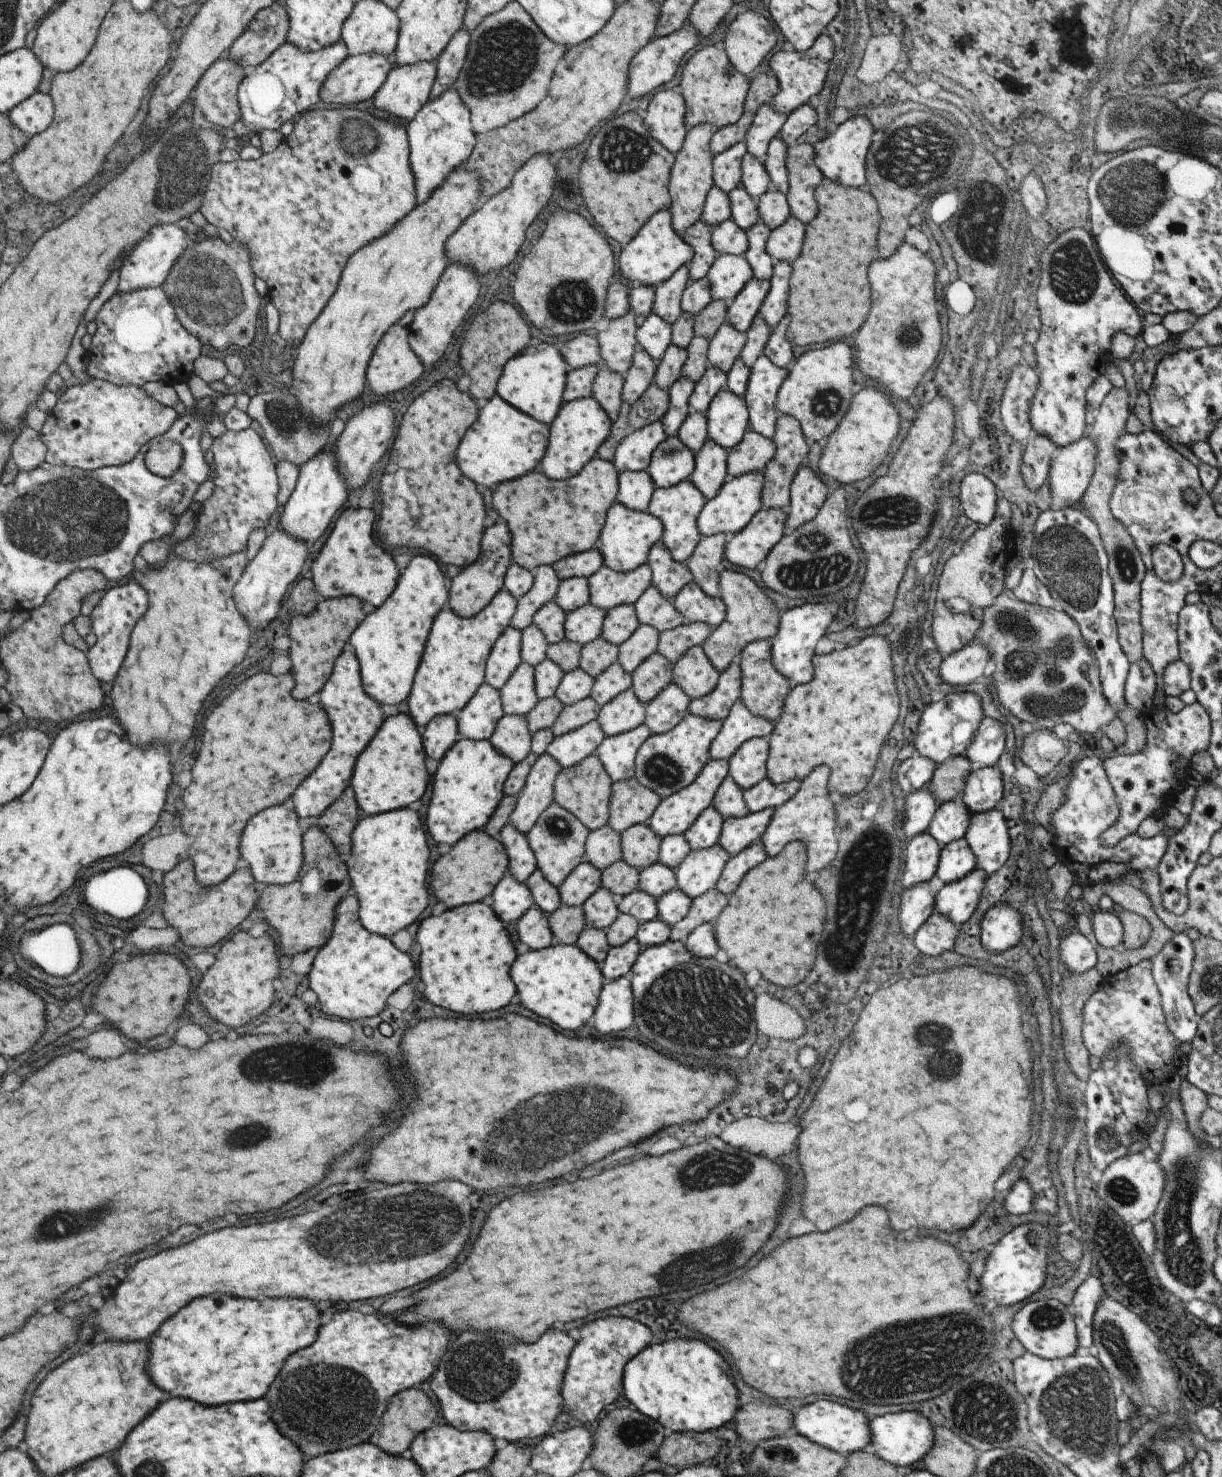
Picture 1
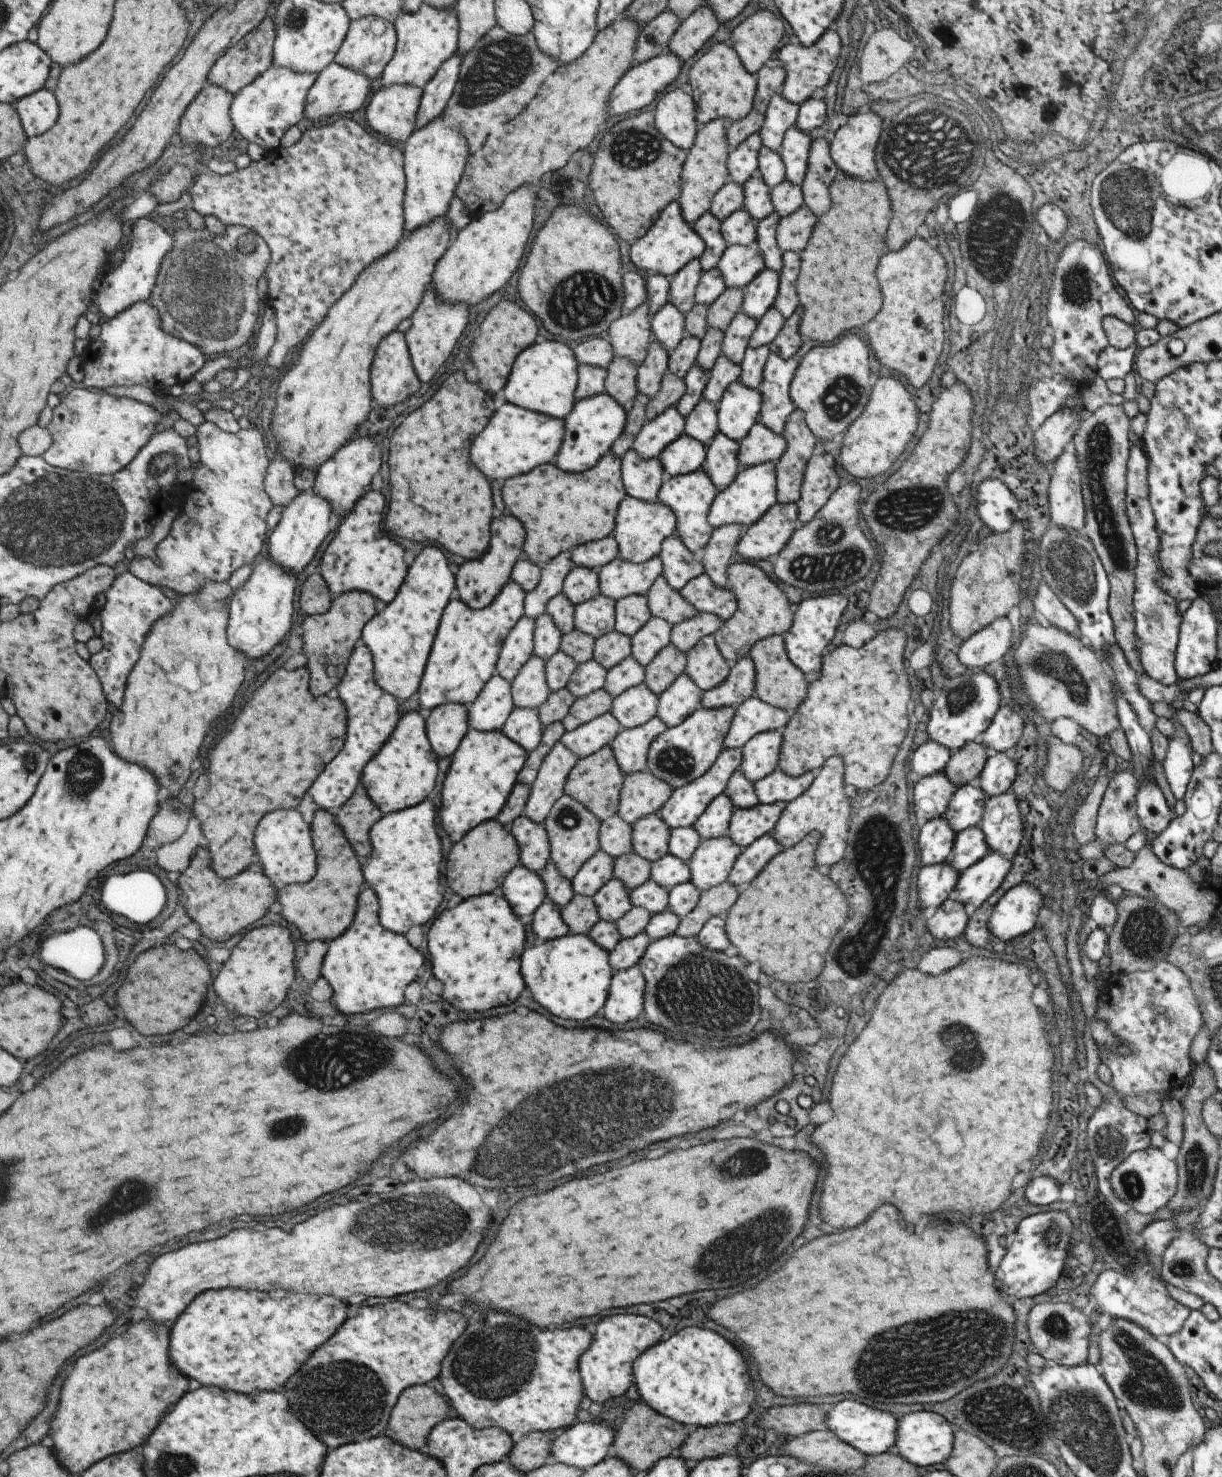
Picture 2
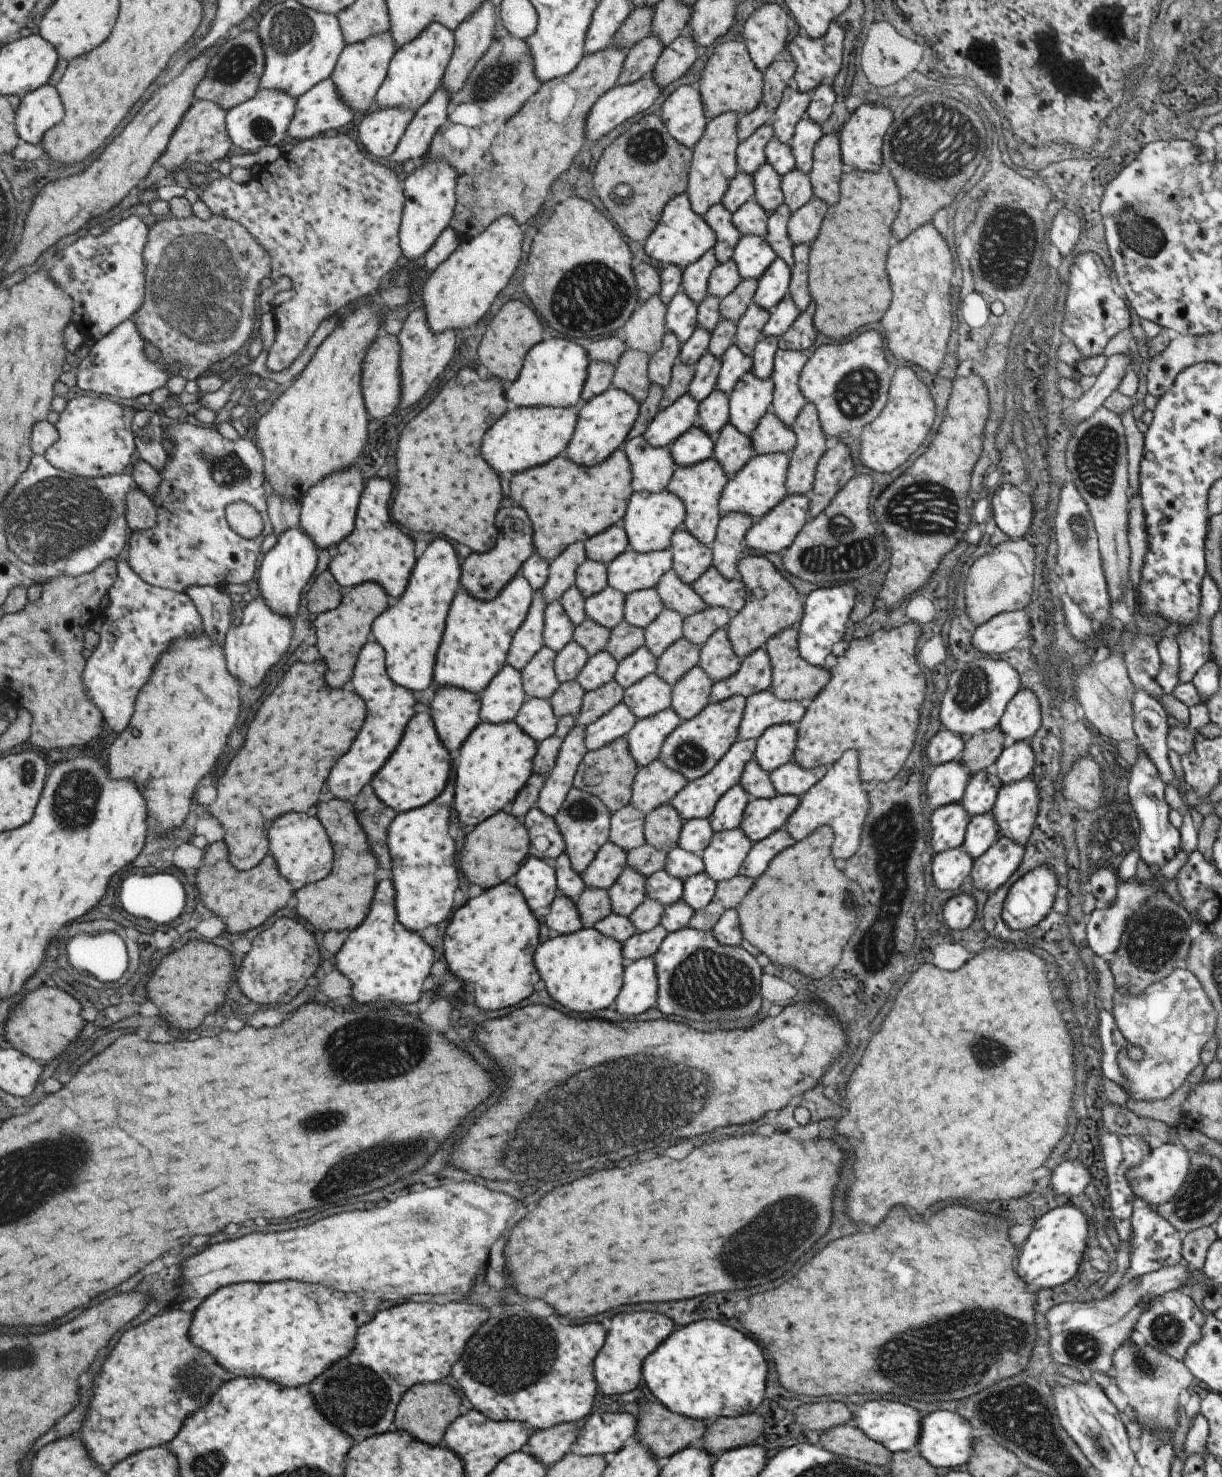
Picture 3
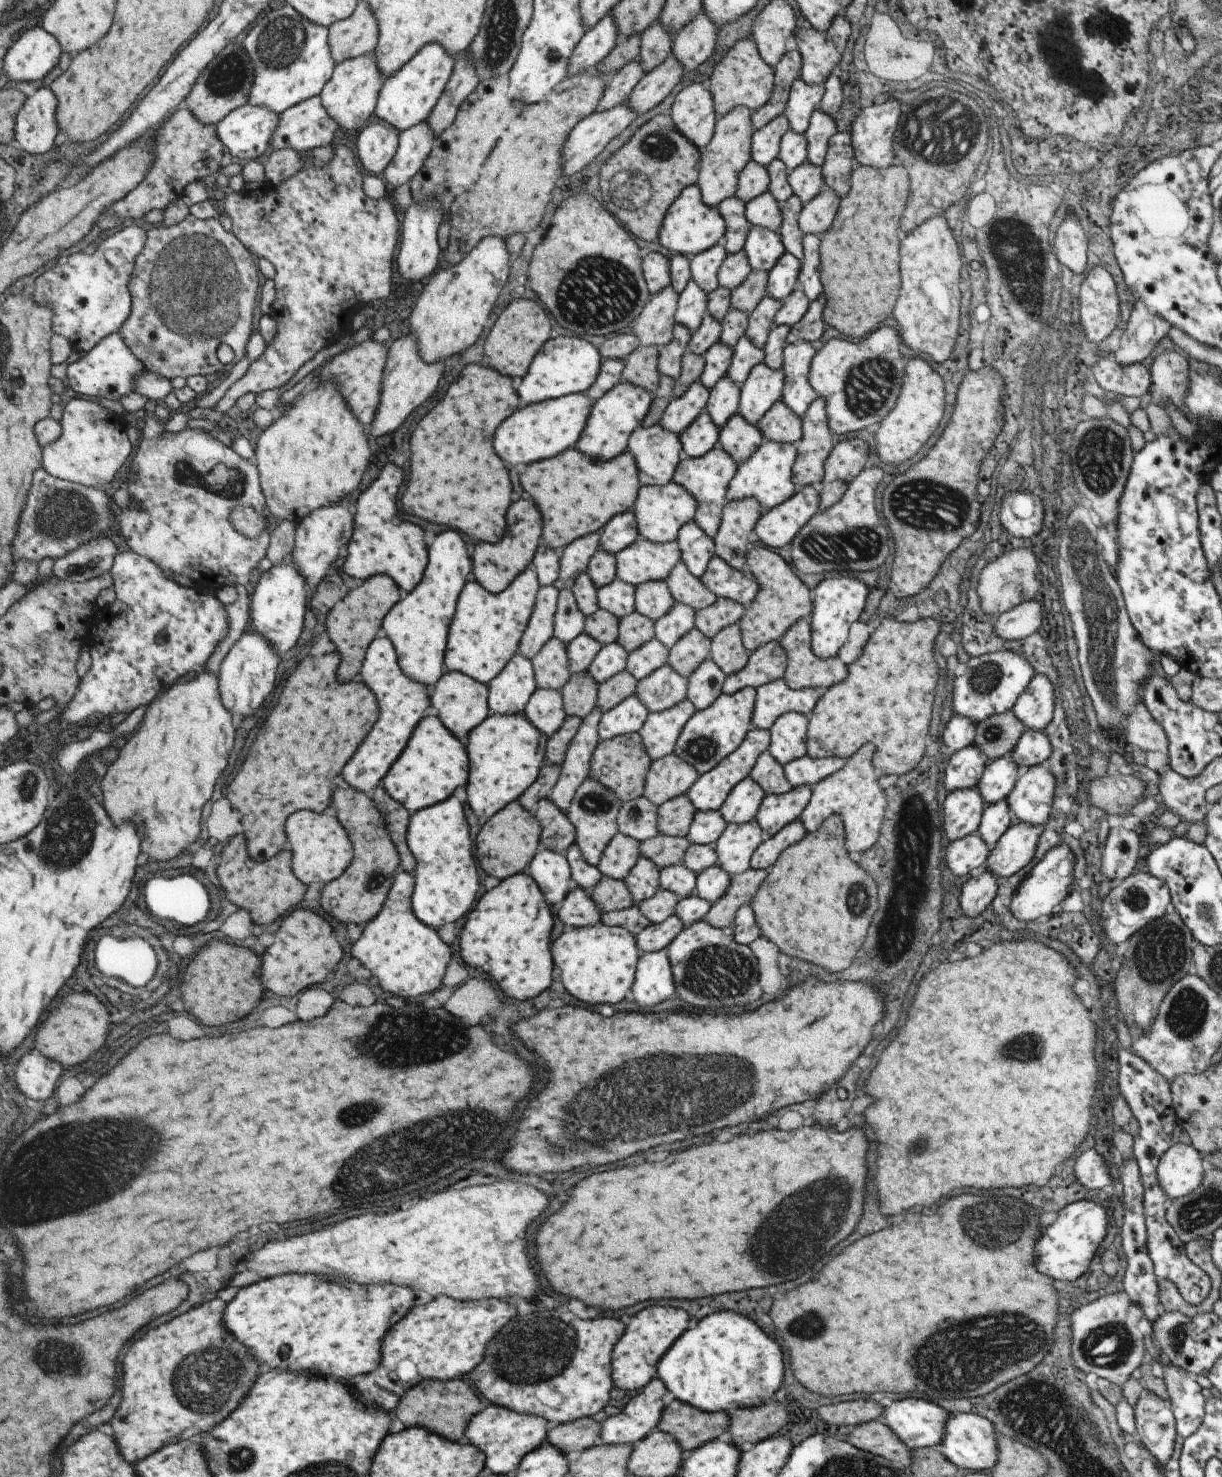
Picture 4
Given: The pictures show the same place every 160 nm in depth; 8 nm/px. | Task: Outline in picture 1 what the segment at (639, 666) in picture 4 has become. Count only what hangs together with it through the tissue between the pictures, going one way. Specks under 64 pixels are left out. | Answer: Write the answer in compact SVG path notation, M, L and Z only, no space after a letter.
M615 661L594 678L589 697L599 706L603 706L620 692L629 689L631 685L632 676L630 673L625 672L625 669Z

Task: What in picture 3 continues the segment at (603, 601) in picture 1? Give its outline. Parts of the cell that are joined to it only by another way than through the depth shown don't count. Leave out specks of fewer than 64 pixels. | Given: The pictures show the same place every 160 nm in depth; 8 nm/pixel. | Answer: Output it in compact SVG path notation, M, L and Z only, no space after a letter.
M627 548L606 564L606 581L609 587L626 595L655 587L661 576L671 568L669 548L648 553Z

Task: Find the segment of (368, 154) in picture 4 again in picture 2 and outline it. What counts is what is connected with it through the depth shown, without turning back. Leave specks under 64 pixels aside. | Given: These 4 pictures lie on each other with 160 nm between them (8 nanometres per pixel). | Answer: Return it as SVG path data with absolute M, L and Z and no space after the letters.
M401 84L380 88L365 106L367 126L393 142L404 143L414 130L421 93L419 87Z

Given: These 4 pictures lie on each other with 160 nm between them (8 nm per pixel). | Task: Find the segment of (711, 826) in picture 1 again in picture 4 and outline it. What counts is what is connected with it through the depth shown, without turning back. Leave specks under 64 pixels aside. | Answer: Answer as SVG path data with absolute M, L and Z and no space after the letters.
M747 775L733 786L718 811L726 824L749 822L754 819L764 796L763 789Z

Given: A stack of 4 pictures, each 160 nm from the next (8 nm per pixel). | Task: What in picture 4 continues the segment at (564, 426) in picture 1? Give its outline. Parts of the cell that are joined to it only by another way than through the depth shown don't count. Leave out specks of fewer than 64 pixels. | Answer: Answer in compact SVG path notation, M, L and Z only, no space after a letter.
M625 382L613 385L592 404L585 426L574 447L594 461L609 460L620 455L626 450L628 436L642 423L651 401L652 395L640 386Z

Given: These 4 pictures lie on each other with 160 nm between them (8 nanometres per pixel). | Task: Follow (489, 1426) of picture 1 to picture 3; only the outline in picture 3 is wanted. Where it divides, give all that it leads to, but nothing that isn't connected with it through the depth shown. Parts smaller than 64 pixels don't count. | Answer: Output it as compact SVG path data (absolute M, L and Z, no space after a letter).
M551 1314L547 1318L537 1318L537 1316L491 1316L483 1326L477 1328L477 1332L465 1343L461 1356L454 1362L451 1367L450 1375L461 1388L462 1396L473 1405L473 1409L478 1410L485 1418L492 1421L514 1420L526 1424L528 1433L533 1433L535 1428L548 1429L561 1423L581 1423L590 1414L591 1406L596 1399L600 1399L600 1393L597 1383L594 1381L592 1366L595 1355L605 1342L605 1330L599 1326L599 1322L585 1322L585 1324L569 1324L565 1318Z

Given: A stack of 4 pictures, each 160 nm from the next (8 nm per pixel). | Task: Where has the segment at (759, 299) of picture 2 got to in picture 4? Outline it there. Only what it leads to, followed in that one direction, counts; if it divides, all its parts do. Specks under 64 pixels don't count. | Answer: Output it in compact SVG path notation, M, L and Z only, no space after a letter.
M785 251L768 270L766 294L781 302L797 288L800 260Z

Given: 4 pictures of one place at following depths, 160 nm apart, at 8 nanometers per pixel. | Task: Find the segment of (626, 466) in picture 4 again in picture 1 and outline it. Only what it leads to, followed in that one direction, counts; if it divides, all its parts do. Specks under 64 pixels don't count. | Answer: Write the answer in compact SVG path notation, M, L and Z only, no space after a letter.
M594 456L573 476L561 480L549 480L539 470L525 473L521 478L499 484L493 492L493 508L505 520L511 532L512 562L533 572L539 565L552 565L564 556L593 548L605 522L606 512L615 502L618 474L612 462Z

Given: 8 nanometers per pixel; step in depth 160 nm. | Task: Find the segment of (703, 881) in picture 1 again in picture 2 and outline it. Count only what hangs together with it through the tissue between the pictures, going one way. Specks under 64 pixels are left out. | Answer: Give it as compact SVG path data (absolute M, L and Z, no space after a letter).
M727 836L701 840L687 861L689 881L701 891L723 882L741 850Z

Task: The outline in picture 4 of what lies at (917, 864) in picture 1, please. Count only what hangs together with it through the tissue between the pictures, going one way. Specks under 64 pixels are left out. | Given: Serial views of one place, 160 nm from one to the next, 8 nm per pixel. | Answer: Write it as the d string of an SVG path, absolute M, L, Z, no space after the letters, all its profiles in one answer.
M977 787L949 791L941 804L942 828L951 842L975 833L987 806Z

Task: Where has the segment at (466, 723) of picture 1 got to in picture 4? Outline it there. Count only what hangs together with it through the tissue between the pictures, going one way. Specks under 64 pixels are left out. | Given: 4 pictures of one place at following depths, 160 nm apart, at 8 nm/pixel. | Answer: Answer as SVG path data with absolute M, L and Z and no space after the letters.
M516 652L486 687L489 715L521 713L536 689L531 661Z

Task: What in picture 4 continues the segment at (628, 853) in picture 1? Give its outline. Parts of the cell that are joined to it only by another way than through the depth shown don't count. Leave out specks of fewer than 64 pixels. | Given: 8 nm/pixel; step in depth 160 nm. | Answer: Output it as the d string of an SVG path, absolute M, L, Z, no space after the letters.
M686 794L662 802L657 806L658 833L672 837L685 837L695 811Z

